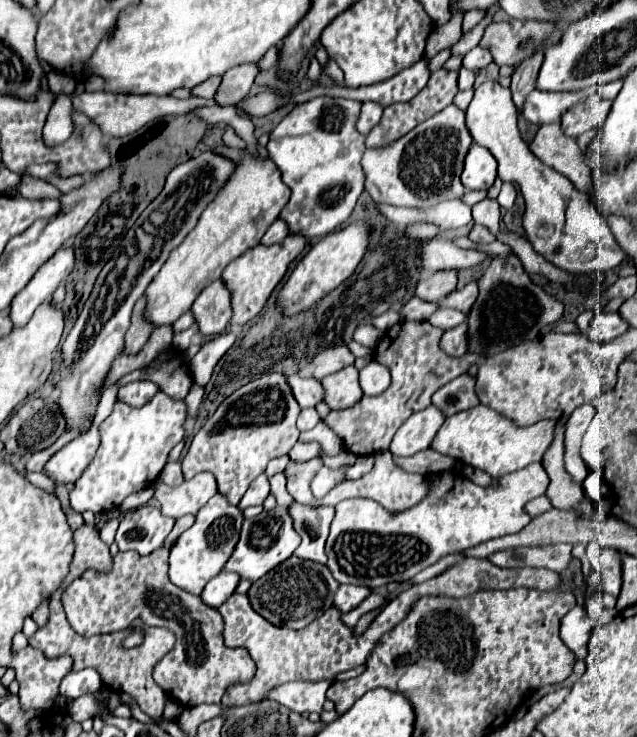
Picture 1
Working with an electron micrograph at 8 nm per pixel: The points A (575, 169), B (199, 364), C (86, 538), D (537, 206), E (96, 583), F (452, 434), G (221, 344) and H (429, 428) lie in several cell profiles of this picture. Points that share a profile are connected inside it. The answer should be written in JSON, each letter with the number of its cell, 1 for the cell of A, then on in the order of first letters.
{"A":1,"B":2,"C":3,"D":4,"E":5,"F":6,"G":2,"H":7}

